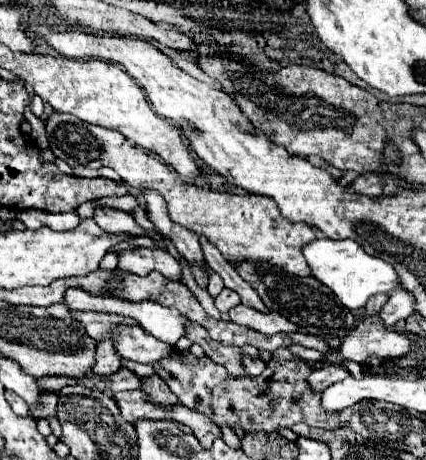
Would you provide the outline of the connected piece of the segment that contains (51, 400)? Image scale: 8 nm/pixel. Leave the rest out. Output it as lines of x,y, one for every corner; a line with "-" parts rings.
43,391
43,395
41,395
41,409
31,409
31,415
33,415
35,419
55,417
55,411
57,411
57,397

